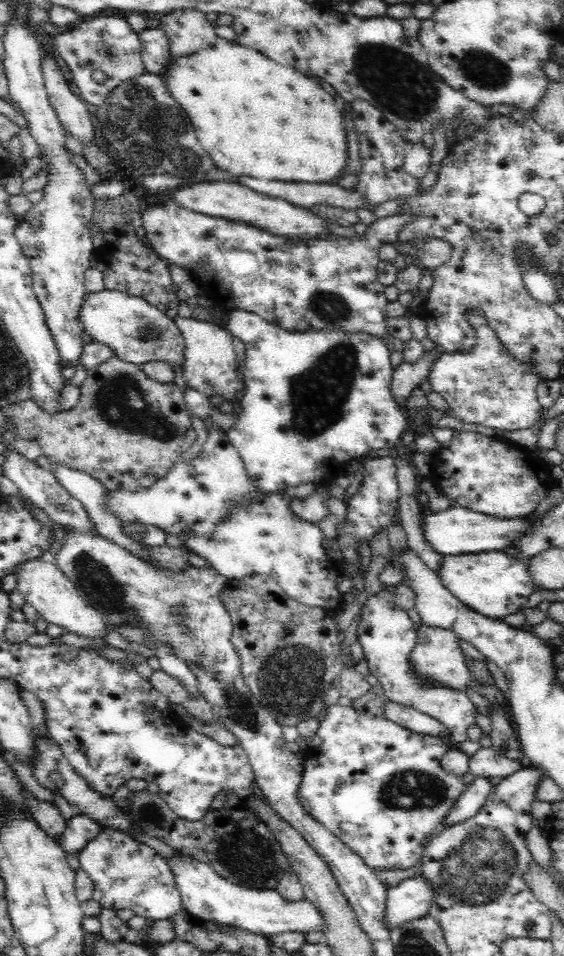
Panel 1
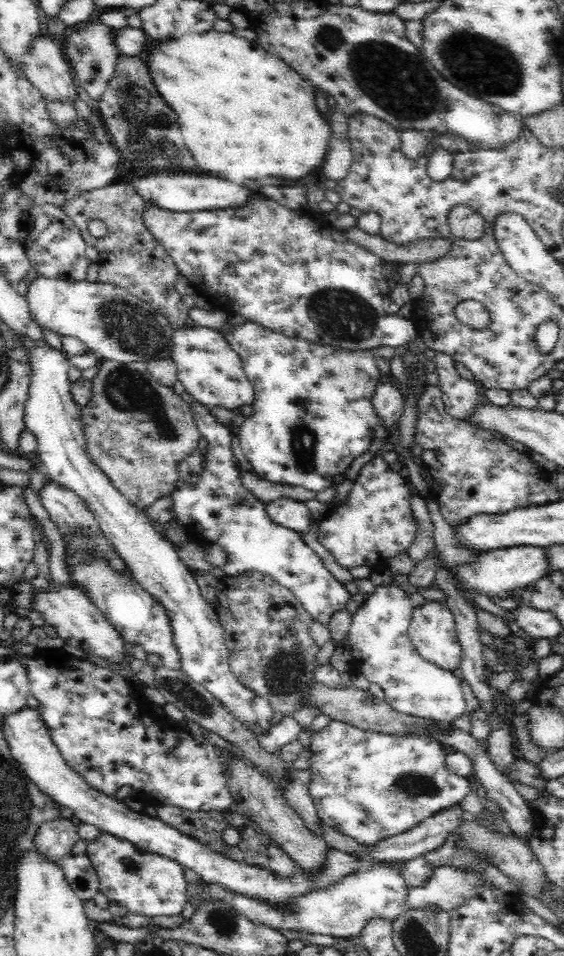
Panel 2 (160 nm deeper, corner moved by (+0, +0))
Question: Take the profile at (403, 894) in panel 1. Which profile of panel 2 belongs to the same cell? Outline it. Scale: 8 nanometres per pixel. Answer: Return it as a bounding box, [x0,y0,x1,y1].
[405,866,481,911]

